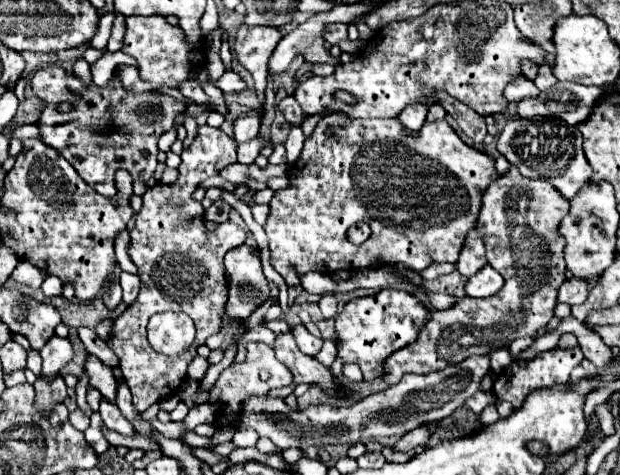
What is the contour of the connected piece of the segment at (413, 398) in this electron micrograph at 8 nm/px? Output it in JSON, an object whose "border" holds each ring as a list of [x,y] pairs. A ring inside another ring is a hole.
{"border":[[[470,357],[462,365],[450,365],[450,369],[428,373],[428,375],[404,375],[398,385],[388,387],[380,393],[364,397],[348,407],[312,405],[306,409],[292,411],[280,397],[262,397],[262,413],[266,419],[242,419],[236,429],[252,427],[260,437],[272,439],[280,449],[300,447],[300,449],[328,449],[332,445],[350,445],[358,441],[376,441],[380,437],[400,439],[404,433],[428,423],[440,421],[462,407],[474,393],[480,391],[482,379],[488,373],[488,357]]]}

